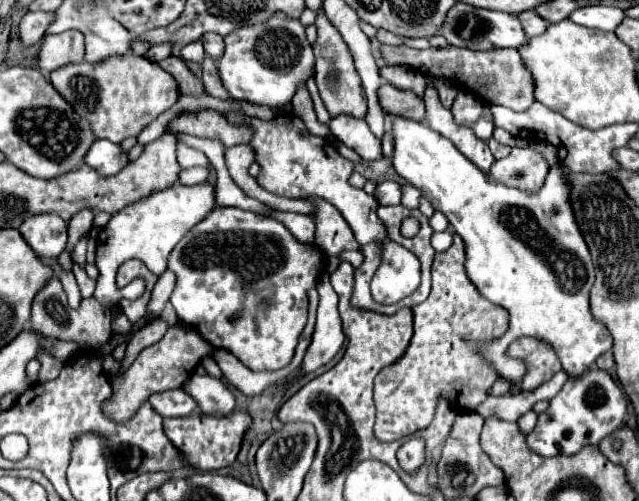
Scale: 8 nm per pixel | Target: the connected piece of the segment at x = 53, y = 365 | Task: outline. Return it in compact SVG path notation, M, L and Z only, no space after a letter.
M37 349L37 357L35 359L41 363L37 381L51 381L51 379L55 379L55 375L61 373L61 367L65 365L63 361L55 359L47 349Z

